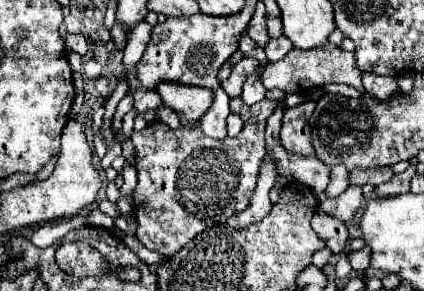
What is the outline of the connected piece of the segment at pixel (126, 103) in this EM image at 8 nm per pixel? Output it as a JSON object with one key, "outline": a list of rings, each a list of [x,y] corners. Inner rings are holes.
{"outline":[[[127,93],[127,95],[121,99],[121,103],[117,105],[117,111],[115,111],[115,115],[113,115],[113,129],[115,129],[115,133],[121,133],[121,119],[123,119],[123,115],[125,115],[127,111],[131,111],[131,109],[133,109],[133,95]]]}

